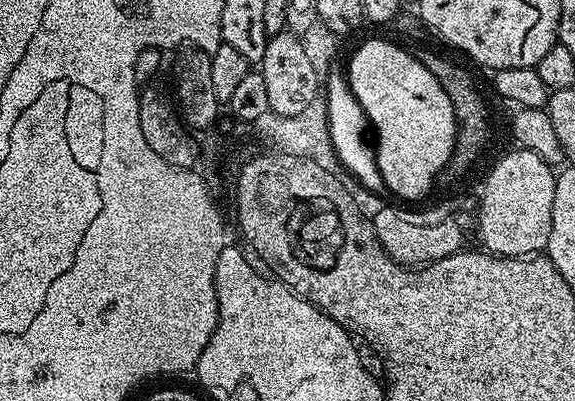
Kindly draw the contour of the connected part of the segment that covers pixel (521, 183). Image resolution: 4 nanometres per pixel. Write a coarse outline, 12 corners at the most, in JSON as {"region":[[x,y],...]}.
{"region":[[508,152],[488,172],[474,232],[483,251],[548,246],[553,169]]}

